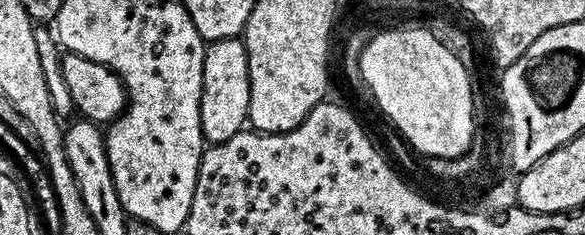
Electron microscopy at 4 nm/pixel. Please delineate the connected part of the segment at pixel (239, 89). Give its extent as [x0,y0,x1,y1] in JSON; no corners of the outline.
[201,37,249,143]

